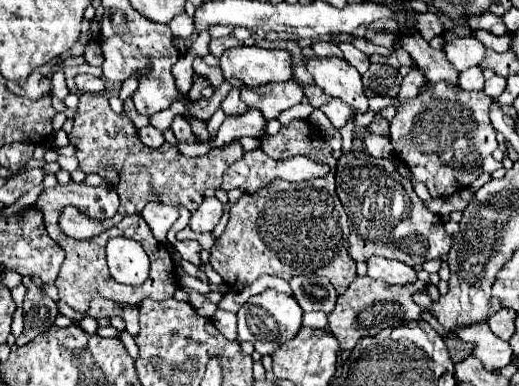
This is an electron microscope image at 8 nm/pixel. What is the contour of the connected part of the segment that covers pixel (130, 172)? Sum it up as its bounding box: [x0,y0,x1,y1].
[69,94,245,216]

